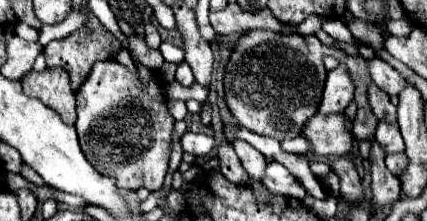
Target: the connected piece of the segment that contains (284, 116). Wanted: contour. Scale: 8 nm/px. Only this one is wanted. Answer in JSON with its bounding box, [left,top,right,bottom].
[224,30,378,140]

